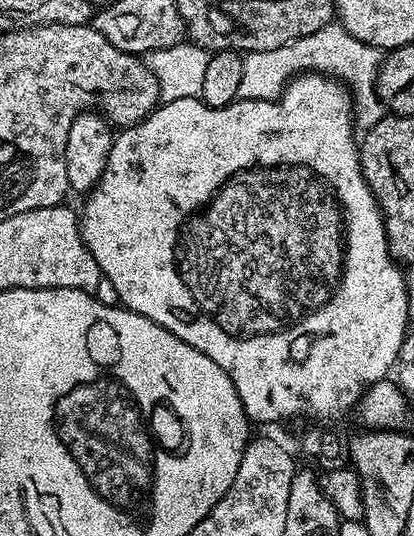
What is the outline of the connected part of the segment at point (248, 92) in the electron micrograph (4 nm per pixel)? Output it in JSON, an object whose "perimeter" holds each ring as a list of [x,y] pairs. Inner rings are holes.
{"perimeter":[[[340,23],[320,27],[320,31],[304,39],[296,39],[284,47],[275,47],[273,51],[245,54],[244,64],[246,70],[244,79],[240,79],[238,92],[241,100],[276,101],[295,77],[303,73],[321,73],[341,81],[350,90],[354,123],[359,130],[376,127],[376,123],[380,123],[380,119],[387,116],[388,110],[383,105],[376,87],[380,64],[379,50],[356,39],[356,35],[352,35]]]}

